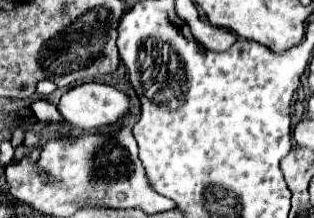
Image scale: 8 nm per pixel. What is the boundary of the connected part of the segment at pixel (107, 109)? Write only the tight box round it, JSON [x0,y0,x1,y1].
[57,83,129,133]

